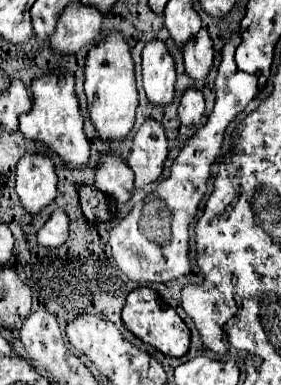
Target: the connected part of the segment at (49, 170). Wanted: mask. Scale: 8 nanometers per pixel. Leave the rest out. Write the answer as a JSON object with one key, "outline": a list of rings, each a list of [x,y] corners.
{"outline":[[[26,152],[16,164],[16,192],[26,212],[36,214],[58,194],[54,162],[44,152]]]}

